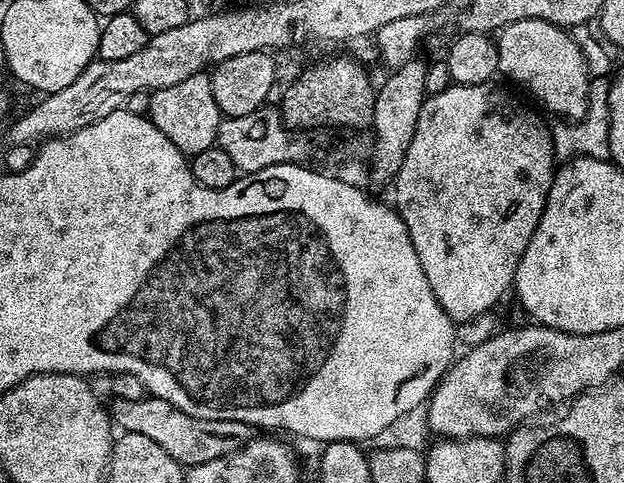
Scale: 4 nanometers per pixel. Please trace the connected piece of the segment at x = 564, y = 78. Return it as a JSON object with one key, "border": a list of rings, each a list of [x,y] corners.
{"border":[[[518,20],[504,26],[496,37],[498,71],[528,89],[550,112],[565,120],[580,120],[588,109],[590,74],[573,36],[546,20]]]}

